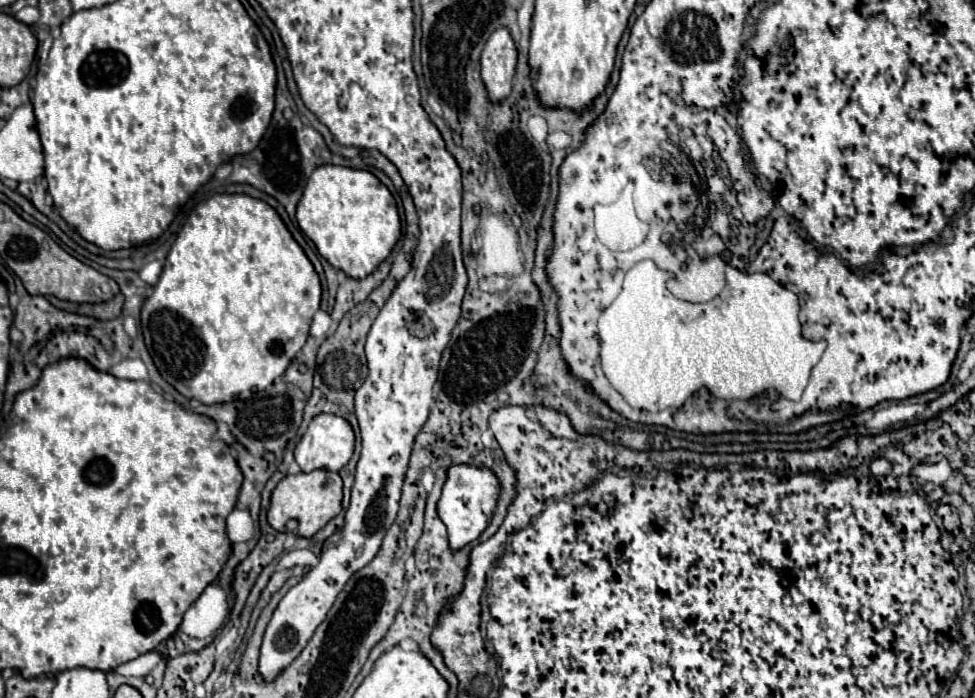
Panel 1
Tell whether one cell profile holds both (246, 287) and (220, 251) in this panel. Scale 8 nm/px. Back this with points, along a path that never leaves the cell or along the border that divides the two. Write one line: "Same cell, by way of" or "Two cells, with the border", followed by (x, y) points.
Same cell, by way of (228, 279)

